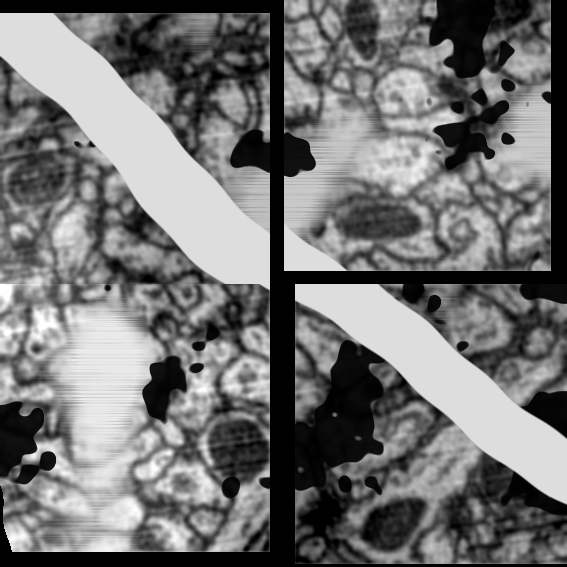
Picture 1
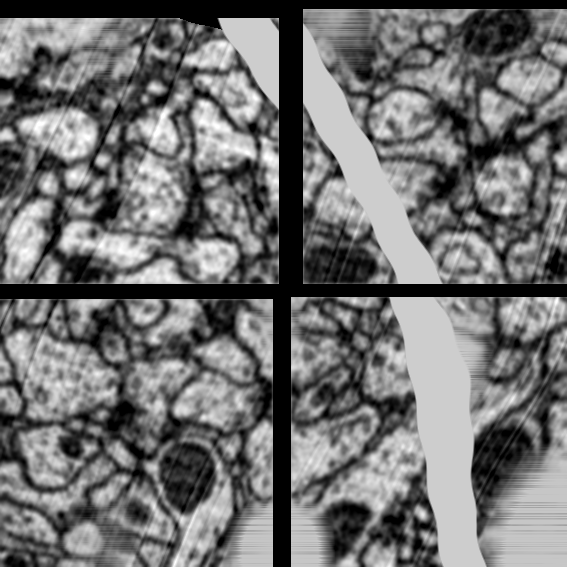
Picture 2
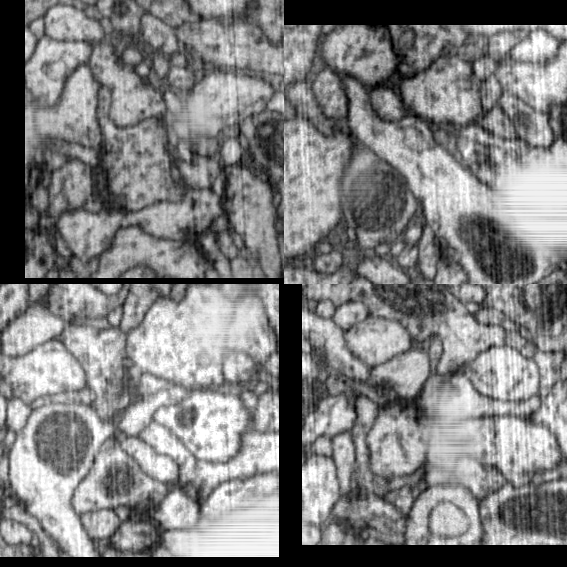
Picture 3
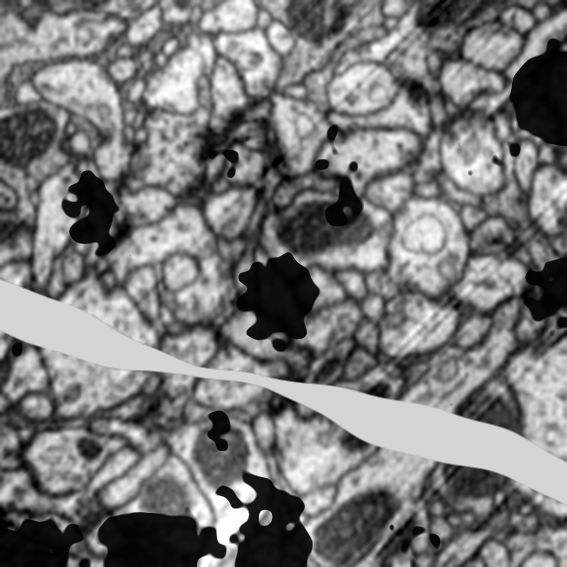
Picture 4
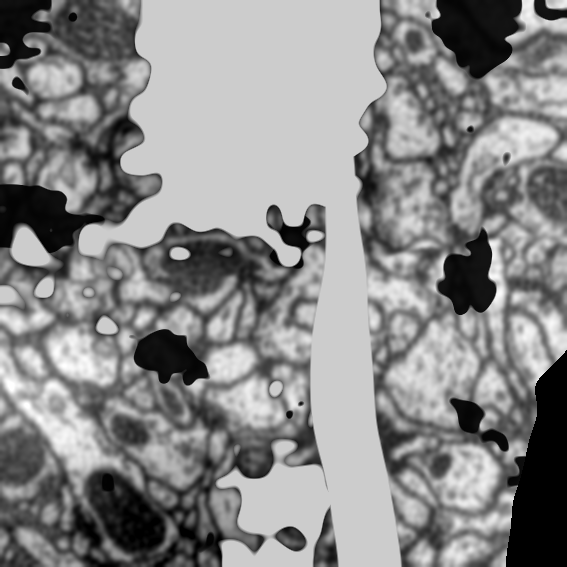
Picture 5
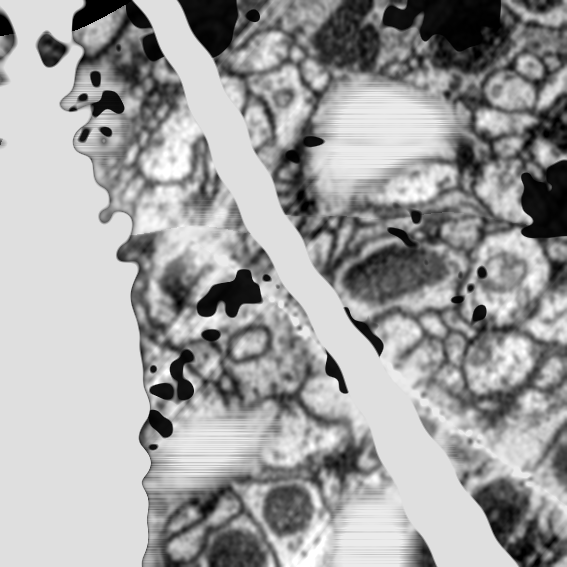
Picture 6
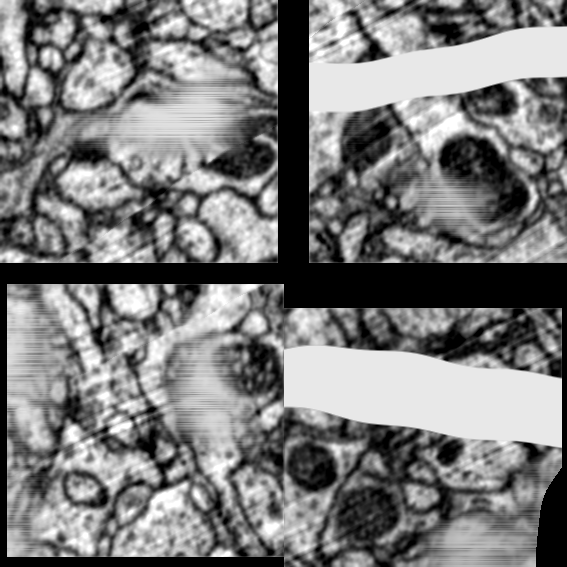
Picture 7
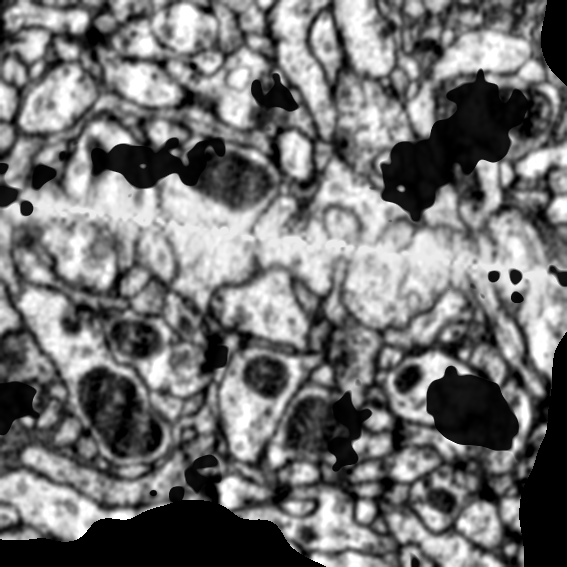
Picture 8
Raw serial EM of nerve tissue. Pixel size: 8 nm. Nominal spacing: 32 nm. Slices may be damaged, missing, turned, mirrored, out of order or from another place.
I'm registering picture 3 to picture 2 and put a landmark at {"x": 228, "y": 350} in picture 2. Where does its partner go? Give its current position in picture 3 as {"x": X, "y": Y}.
{"x": 33, "y": 322}

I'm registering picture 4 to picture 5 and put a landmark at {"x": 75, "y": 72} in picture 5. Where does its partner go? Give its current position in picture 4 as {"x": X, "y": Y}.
{"x": 473, "y": 40}

